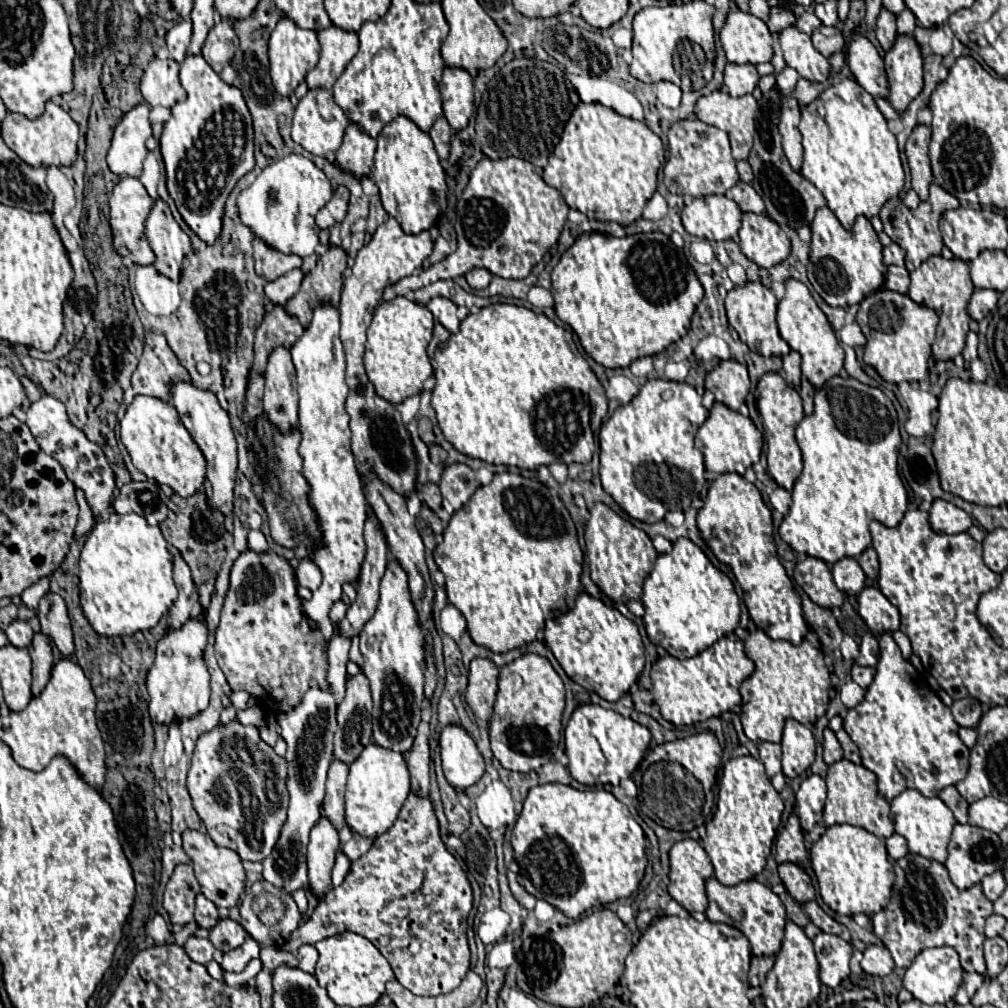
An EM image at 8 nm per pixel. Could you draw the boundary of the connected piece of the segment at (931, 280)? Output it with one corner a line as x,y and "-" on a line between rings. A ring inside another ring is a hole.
932,256
926,262
922,262
920,268
910,272
910,290
908,296
922,304
932,308
940,322
938,322
938,332
936,332
936,342
932,346
932,354
936,360
954,360
956,356
962,354
966,346
966,334
968,334
968,322
970,316
966,312
966,306
970,302
970,296
974,292
974,284
970,280
970,270
964,260
952,258
944,260
942,256

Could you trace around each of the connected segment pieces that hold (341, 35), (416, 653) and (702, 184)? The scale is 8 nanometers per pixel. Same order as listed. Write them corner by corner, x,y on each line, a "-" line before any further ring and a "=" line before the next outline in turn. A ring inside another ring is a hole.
330,26
318,32
320,40
320,62
306,76
306,84
310,90
326,88
332,90
334,82
346,70
348,62
358,52
358,36
356,32
346,32
338,26
=
396,560
388,562
388,570
380,582
380,602
374,618
362,628
360,652
364,656
362,672
370,680
374,698
372,740
380,748
406,754
412,750
424,700
424,634
410,600
406,572
=
690,116
670,126
668,142
670,142
670,158
664,166
664,184
672,194
692,198
726,194
740,180
726,132

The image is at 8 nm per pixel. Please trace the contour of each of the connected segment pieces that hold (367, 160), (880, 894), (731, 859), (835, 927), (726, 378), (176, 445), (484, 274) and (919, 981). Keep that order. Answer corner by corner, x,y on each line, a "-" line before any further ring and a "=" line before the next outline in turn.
350,124
344,134
344,142
336,152
336,164
340,170
350,172
354,178
362,180
370,176
372,162
376,152
376,140
368,134
362,134
358,126
=
834,824
826,828
822,838
814,842
810,850
812,870
818,878
820,896
836,914
874,916
890,902
890,890
894,882
894,868
890,864
884,840
876,838
864,828
850,824
=
740,756
724,764
716,812
712,822
706,826
706,842
702,844
720,884
736,886
756,878
764,870
782,812
784,802
770,784
770,778
764,774
760,760
752,756
=
808,902
808,904
804,904
804,910
806,910
806,914
810,916
810,920
812,920
822,932
836,934
836,936
842,934
842,926
840,926
834,918
830,918
830,916
828,916
816,902
=
736,360
720,362
712,372
706,374
706,390
716,396
716,402
728,406
730,410
738,410
750,392
746,366
738,364
=
136,396
120,420
120,440
132,464
158,484
170,486
180,496
192,496
202,486
206,478
206,458
190,432
182,426
170,402
152,396
=
478,268
478,270
470,270
470,272
466,274
466,280
468,280
470,288
474,288
474,290
484,290
484,288
490,284
492,274
490,274
488,270
=
926,948
922,950
914,962
906,968
906,974
904,974
904,988
920,1002
924,1004
948,1004
954,994
958,992
960,988
960,982
962,982
962,966
958,962
958,954
954,948

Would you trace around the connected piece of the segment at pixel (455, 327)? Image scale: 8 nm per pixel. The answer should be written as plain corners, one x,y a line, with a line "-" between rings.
433,298
427,304
427,308
448,332
456,334
460,330
460,320
456,316
456,304
452,304
448,298

